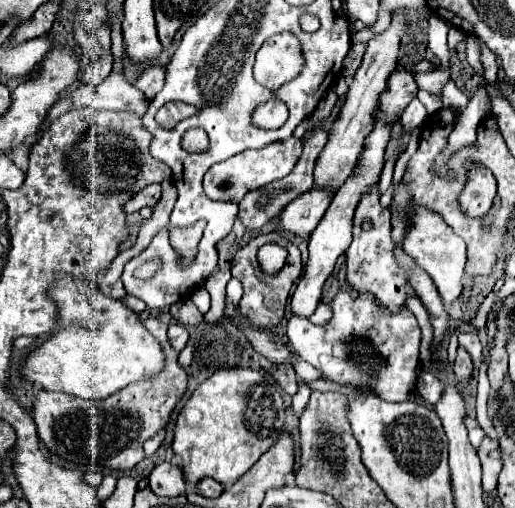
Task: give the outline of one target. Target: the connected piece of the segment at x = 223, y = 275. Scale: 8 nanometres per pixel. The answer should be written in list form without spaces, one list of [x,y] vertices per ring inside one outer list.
[[[218,271],[205,281],[204,287],[206,285],[206,289],[210,293],[211,306],[209,311],[204,315],[204,322],[216,323],[223,316],[226,305],[226,285],[231,278],[230,271]]]

